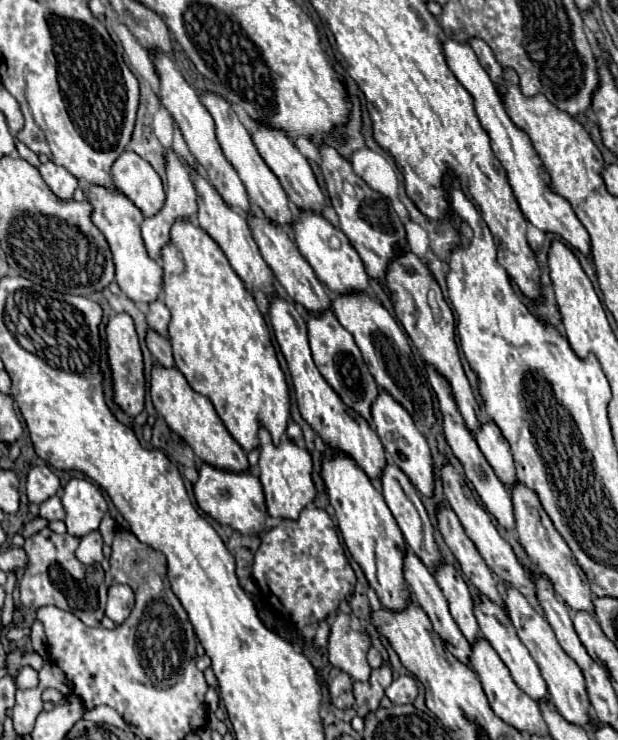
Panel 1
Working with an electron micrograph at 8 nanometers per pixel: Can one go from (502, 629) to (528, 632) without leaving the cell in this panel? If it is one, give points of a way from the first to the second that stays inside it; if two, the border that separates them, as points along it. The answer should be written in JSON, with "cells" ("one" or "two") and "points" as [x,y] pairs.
{"cells":"two","points":[[506,609],[506,613],[517,631],[519,640],[529,650],[529,654],[537,663],[547,683],[550,703]]}

